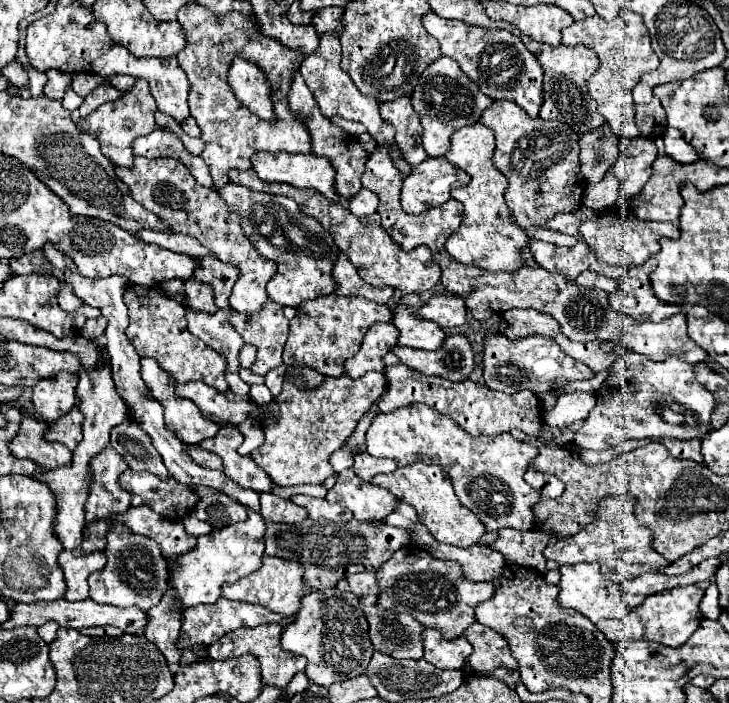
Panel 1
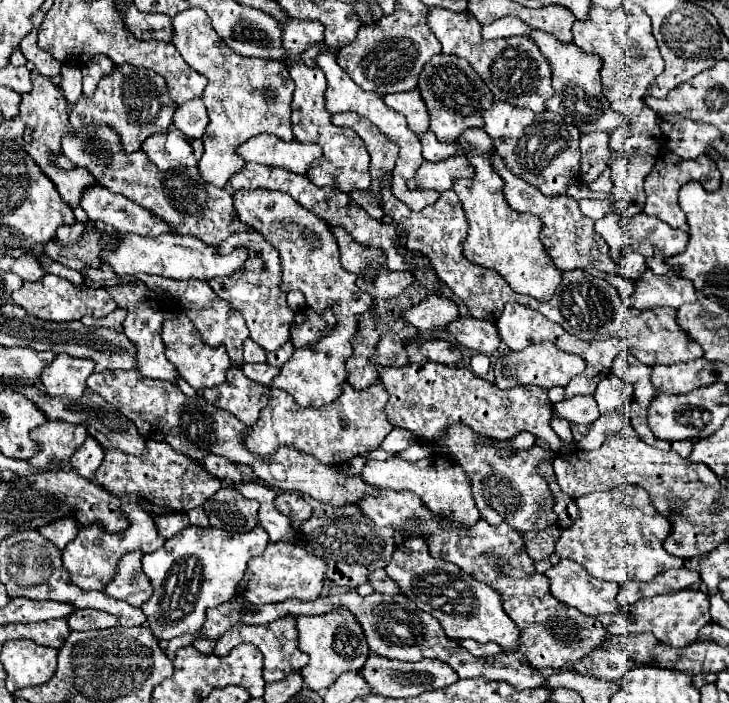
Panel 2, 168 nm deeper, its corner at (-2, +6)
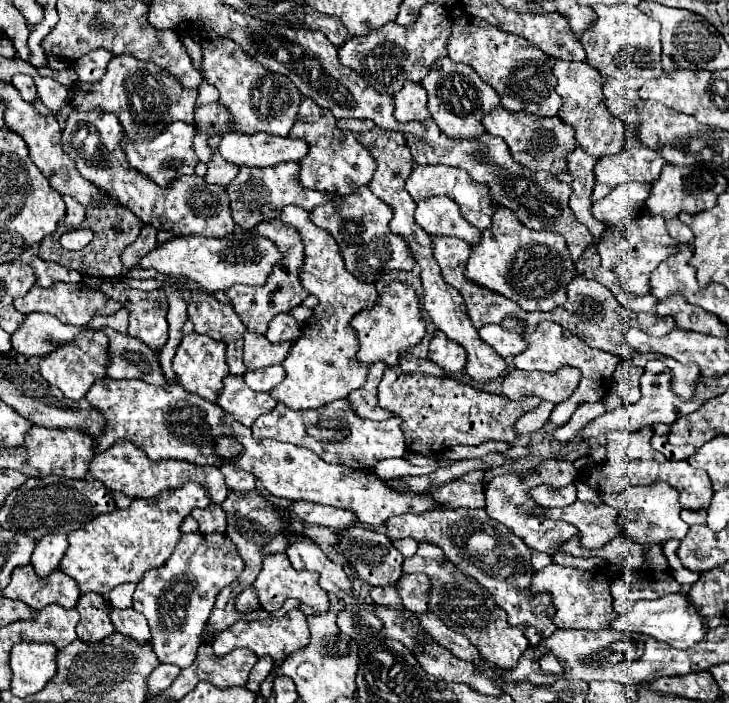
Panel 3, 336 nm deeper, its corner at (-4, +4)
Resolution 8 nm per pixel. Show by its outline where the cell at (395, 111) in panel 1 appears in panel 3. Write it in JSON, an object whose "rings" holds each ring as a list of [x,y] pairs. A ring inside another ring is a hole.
{"rings":[[[406,82],[404,88],[394,96],[394,118],[398,122],[422,122],[430,118],[426,108],[428,94],[422,84]]]}

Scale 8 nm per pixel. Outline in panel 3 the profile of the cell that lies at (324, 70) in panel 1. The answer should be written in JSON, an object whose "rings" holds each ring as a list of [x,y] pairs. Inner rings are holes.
{"rings":[[[434,196],[416,202],[416,224],[428,234],[444,234],[464,238],[468,244],[476,244],[480,230],[460,216],[460,208],[446,196]]]}

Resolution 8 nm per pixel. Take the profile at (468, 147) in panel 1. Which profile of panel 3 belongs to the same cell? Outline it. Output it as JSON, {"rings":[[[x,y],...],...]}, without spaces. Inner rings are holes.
{"rings":[[[498,204],[494,206],[492,226],[482,230],[480,242],[472,246],[472,254],[466,264],[466,276],[470,280],[518,302],[522,310],[542,312],[550,312],[566,302],[564,288],[576,276],[574,272],[574,262],[560,234],[548,230],[532,232],[512,210],[504,210]]]}

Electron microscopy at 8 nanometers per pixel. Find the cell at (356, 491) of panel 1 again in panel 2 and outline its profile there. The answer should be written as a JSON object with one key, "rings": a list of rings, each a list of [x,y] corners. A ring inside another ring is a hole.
{"rings":[[[380,490],[378,498],[362,500],[360,510],[380,528],[392,526],[400,530],[410,518],[418,520],[416,534],[426,538],[430,554],[434,558],[452,562],[464,572],[474,574],[476,580],[490,584],[500,594],[504,612],[520,628],[522,638],[518,650],[530,660],[534,668],[562,670],[568,662],[576,662],[604,644],[608,636],[606,628],[596,618],[580,614],[576,608],[562,604],[550,594],[546,576],[534,570],[534,562],[526,552],[522,534],[510,528],[508,524],[492,526],[480,518],[470,528],[464,528],[460,524],[452,528],[442,528],[442,516],[434,516],[426,506],[422,506],[422,500],[418,496],[414,496],[412,492],[394,490]]]}

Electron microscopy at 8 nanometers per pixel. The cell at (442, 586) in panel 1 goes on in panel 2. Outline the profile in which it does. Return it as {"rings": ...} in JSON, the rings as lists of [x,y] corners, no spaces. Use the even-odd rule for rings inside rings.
{"rings":[[[406,538],[406,542],[396,548],[386,572],[400,586],[402,594],[406,594],[418,604],[418,608],[432,614],[440,622],[450,638],[472,638],[480,644],[496,642],[504,652],[518,650],[520,630],[502,610],[500,594],[488,584],[478,582],[470,574],[462,572],[456,564],[432,558],[422,538]]]}

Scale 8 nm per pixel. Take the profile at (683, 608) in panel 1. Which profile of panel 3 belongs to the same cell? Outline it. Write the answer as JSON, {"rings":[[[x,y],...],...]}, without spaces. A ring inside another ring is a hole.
{"rings":[[[684,592],[668,594],[668,596],[662,596],[656,600],[640,600],[628,612],[624,612],[616,620],[612,620],[610,628],[620,630],[620,632],[648,634],[648,636],[654,636],[656,640],[662,640],[662,642],[670,644],[672,648],[680,648],[680,650],[692,648],[708,632],[708,624],[704,622],[704,618],[700,616],[696,606],[690,602],[690,598]]]}

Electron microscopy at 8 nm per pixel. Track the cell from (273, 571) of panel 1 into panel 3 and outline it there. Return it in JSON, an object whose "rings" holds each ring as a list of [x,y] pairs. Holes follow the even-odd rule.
{"rings":[[[266,554],[262,558],[262,568],[252,584],[256,588],[258,594],[258,602],[264,610],[268,612],[276,612],[282,608],[286,598],[296,598],[300,602],[304,602],[306,606],[310,606],[314,612],[322,614],[328,610],[328,596],[326,592],[318,586],[318,574],[310,572],[310,570],[296,570],[292,568],[292,564],[288,562],[288,556],[282,554]]]}

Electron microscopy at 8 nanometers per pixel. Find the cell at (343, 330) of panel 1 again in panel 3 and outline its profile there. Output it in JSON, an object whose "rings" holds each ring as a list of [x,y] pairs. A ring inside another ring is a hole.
{"rings":[[[376,362],[368,368],[368,378],[366,384],[360,390],[354,390],[348,400],[352,402],[352,410],[356,410],[356,414],[360,414],[362,418],[370,418],[370,420],[384,420],[390,418],[392,414],[388,414],[384,408],[378,406],[378,384],[380,378],[384,374],[384,370],[388,370],[388,366],[384,362]]]}

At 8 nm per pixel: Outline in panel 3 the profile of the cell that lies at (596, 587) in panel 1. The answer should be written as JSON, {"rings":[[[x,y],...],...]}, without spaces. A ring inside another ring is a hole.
{"rings":[[[550,564],[532,576],[532,592],[550,592],[552,602],[556,608],[554,622],[560,624],[560,628],[586,628],[586,630],[600,630],[608,628],[608,622],[616,618],[614,610],[614,598],[610,592],[610,578],[602,570],[580,570],[570,566],[558,566]]]}

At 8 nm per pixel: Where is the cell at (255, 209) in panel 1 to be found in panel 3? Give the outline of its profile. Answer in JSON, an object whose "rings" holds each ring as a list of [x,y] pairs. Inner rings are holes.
{"rings":[[[284,206],[278,218],[274,218],[294,230],[298,230],[304,244],[304,264],[298,272],[302,286],[318,298],[318,306],[302,328],[302,336],[292,344],[286,360],[282,362],[286,378],[270,390],[270,396],[286,404],[290,410],[320,408],[338,398],[346,398],[352,390],[360,388],[366,380],[366,370],[358,358],[358,338],[350,320],[366,308],[376,304],[378,292],[372,284],[356,280],[344,266],[340,246],[330,232],[314,226],[310,214],[298,206]]]}

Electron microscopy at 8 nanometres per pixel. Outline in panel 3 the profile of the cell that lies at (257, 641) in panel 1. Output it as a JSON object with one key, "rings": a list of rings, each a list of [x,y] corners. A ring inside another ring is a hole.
{"rings":[[[294,608],[290,610],[286,616],[282,618],[268,618],[268,620],[254,620],[254,622],[236,622],[232,624],[228,630],[220,632],[214,640],[212,640],[212,648],[216,656],[226,656],[228,652],[236,650],[236,648],[250,648],[256,652],[256,656],[270,656],[274,662],[282,662],[286,660],[292,652],[304,648],[310,640],[310,632],[308,632],[308,624],[306,624],[306,616],[302,610]]]}

